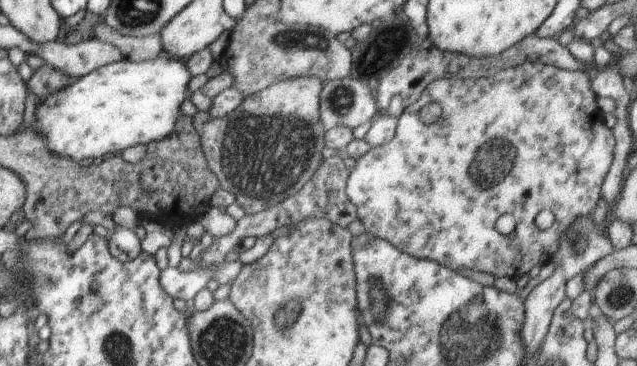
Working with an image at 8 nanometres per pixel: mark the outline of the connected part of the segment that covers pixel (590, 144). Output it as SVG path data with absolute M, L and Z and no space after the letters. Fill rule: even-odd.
M528 61L523 65L500 71L493 77L479 79L459 79L454 77L432 81L425 89L420 90L420 98L414 104L405 108L402 114L397 117L398 122L394 138L382 146L372 147L361 159L357 160L357 165L349 174L346 183L346 196L356 207L357 217L363 222L364 232L370 233L373 238L388 241L394 248L403 253L417 258L431 259L447 269L454 271L457 268L470 268L475 271L489 273L495 278L509 277L518 279L526 273L529 274L531 268L540 267L551 262L552 257L556 254L558 241L564 231L577 218L594 214L597 201L602 192L602 185L614 158L616 143L613 139L612 130L609 130L604 124L603 113L598 108L598 97L593 92L591 84L588 76L583 72L569 71L552 65ZM429 102L437 102L441 106L442 116L434 124L426 126L418 120L417 114ZM543 208L552 210L555 215L553 226L545 231L539 230L535 226L535 222L533 222L535 216ZM503 214L513 214L513 218L517 222L513 234L509 234L509 236L499 234L497 228L495 228L499 216L503 216Z

